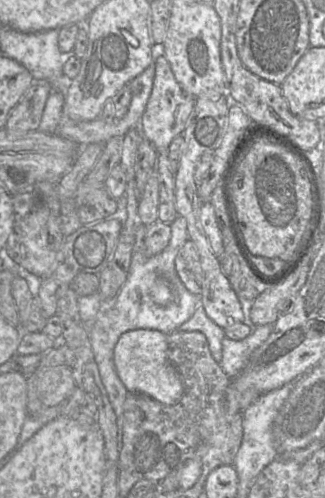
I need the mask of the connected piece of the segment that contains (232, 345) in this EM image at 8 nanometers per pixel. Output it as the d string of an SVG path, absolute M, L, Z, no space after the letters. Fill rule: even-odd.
M274 324L253 327L249 336L240 341L224 338L220 366L229 378L237 377L247 366L251 355L262 345L274 329Z

